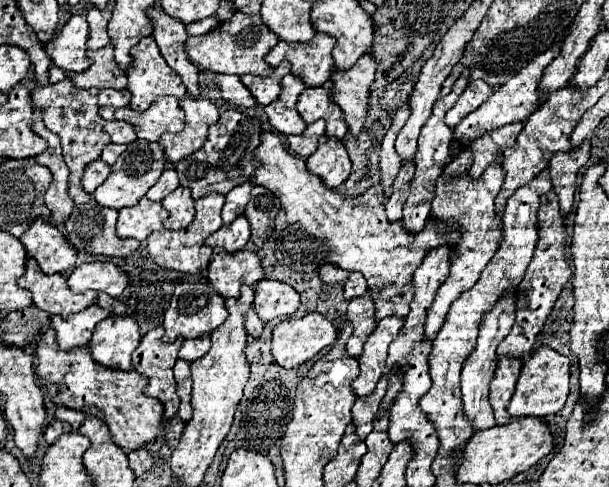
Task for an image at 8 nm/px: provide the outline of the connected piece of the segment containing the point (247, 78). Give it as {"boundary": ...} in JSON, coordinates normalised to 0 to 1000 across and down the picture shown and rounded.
{"boundary":[[[465,125],[448,154],[442,158],[419,158],[419,154],[396,154],[399,175],[412,187],[412,195],[419,199],[419,207],[425,216],[442,216],[445,207],[452,207],[458,199],[461,187],[461,162],[478,146],[478,129]]]}

